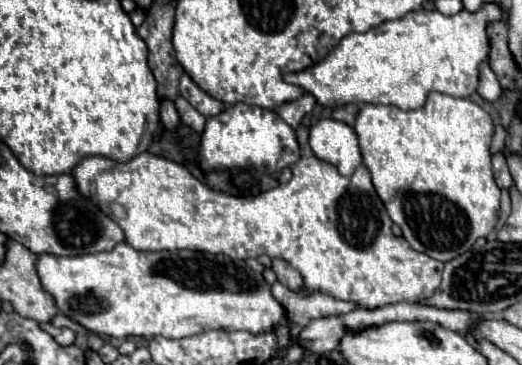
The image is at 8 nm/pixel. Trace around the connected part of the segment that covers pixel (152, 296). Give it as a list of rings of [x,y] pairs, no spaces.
[[[118,243],[112,251],[76,255],[76,257],[56,257],[40,255],[36,261],[36,271],[42,289],[52,295],[54,305],[60,313],[80,323],[84,329],[108,335],[108,337],[170,337],[182,339],[198,335],[210,329],[228,331],[250,331],[264,333],[274,329],[286,315],[284,307],[270,295],[270,285],[264,277],[252,271],[244,261],[230,259],[226,255],[196,253],[196,251],[136,251],[128,243]]]

